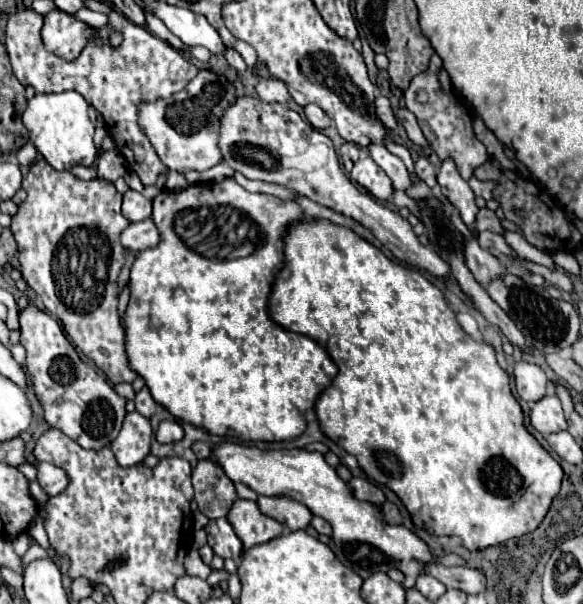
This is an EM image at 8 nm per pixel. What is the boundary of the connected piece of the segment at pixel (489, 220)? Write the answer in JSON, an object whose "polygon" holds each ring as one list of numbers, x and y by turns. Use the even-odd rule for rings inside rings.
{"polygon":[[483,207,479,213,477,213,477,223,475,223,475,229,477,231,493,231,493,233,499,233,503,235,503,225,501,225,501,219,495,215,495,211]]}

